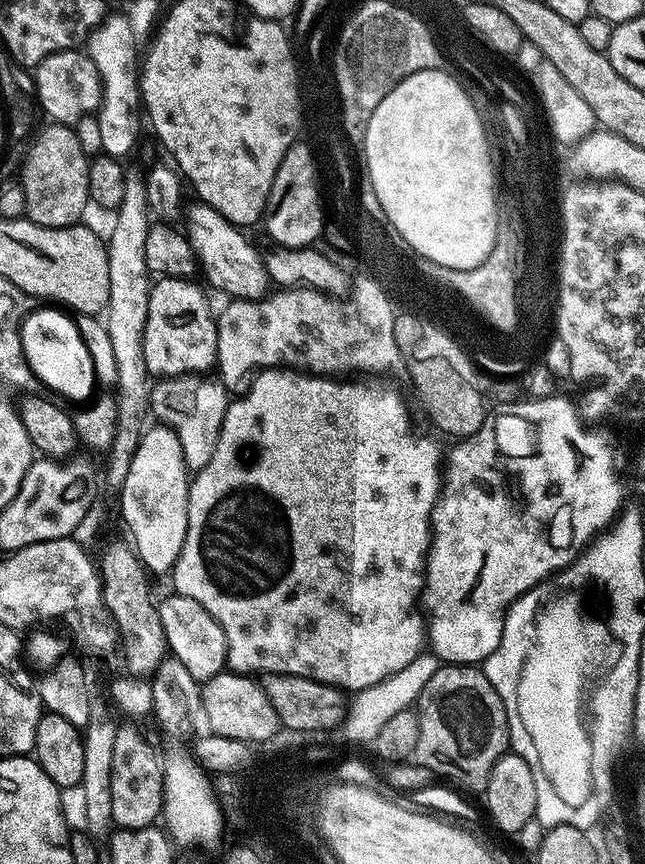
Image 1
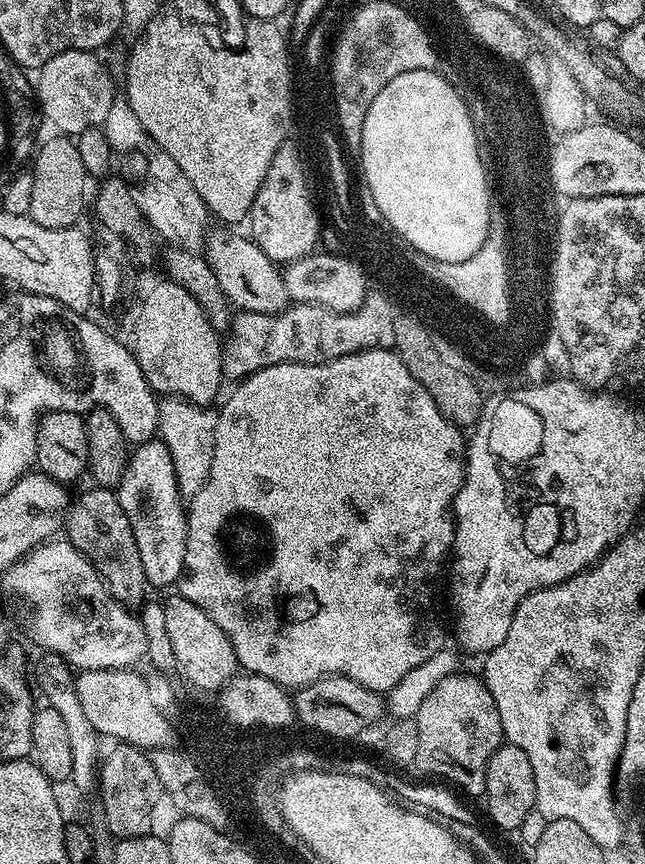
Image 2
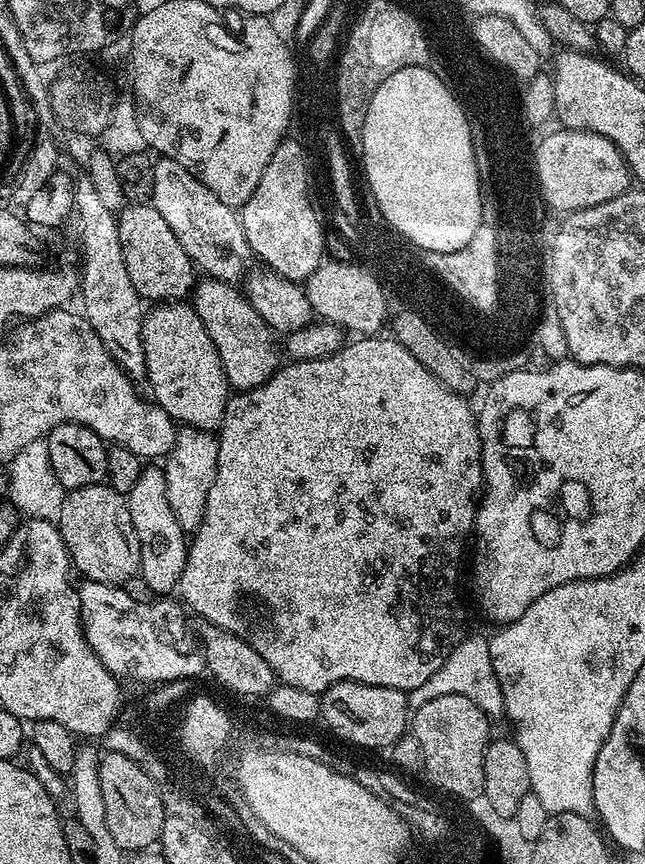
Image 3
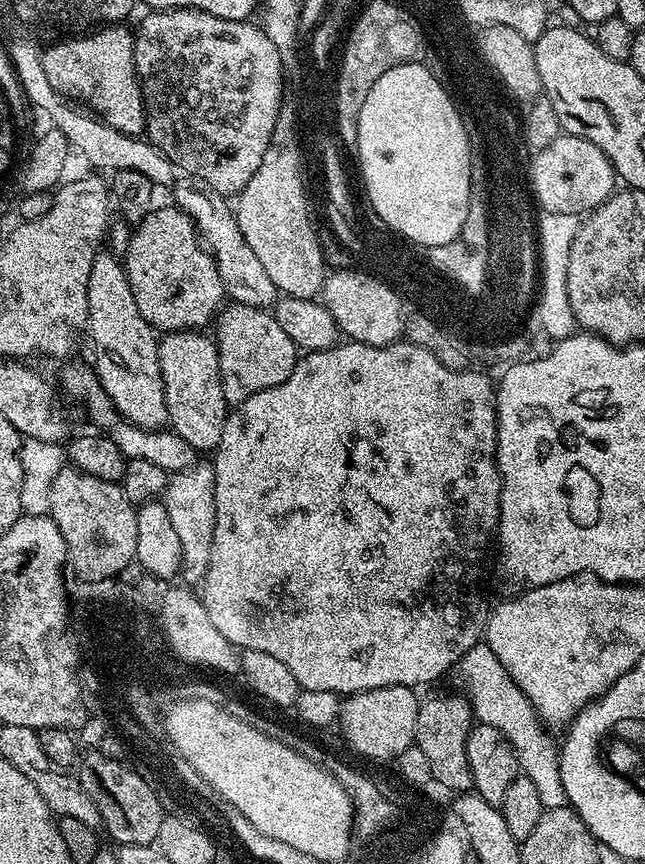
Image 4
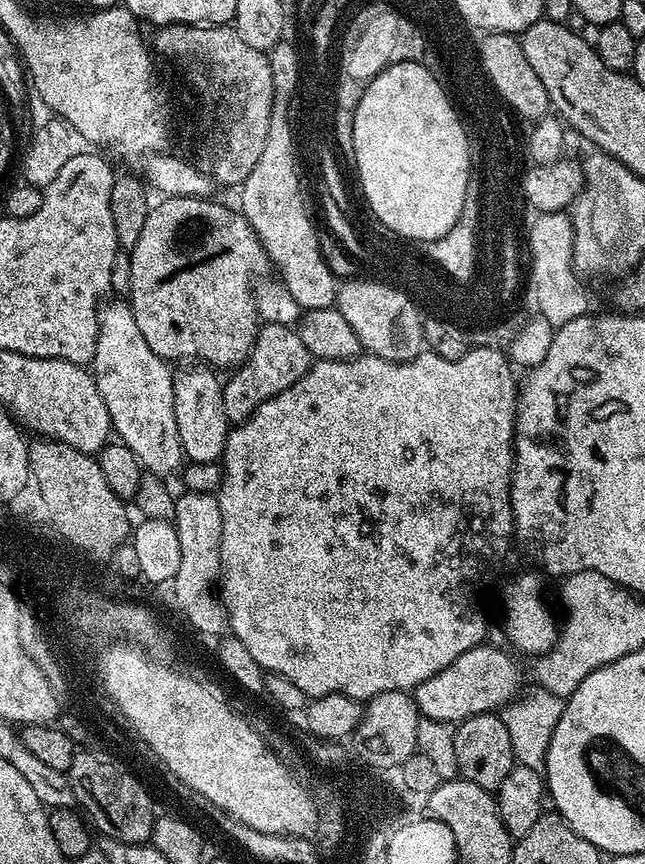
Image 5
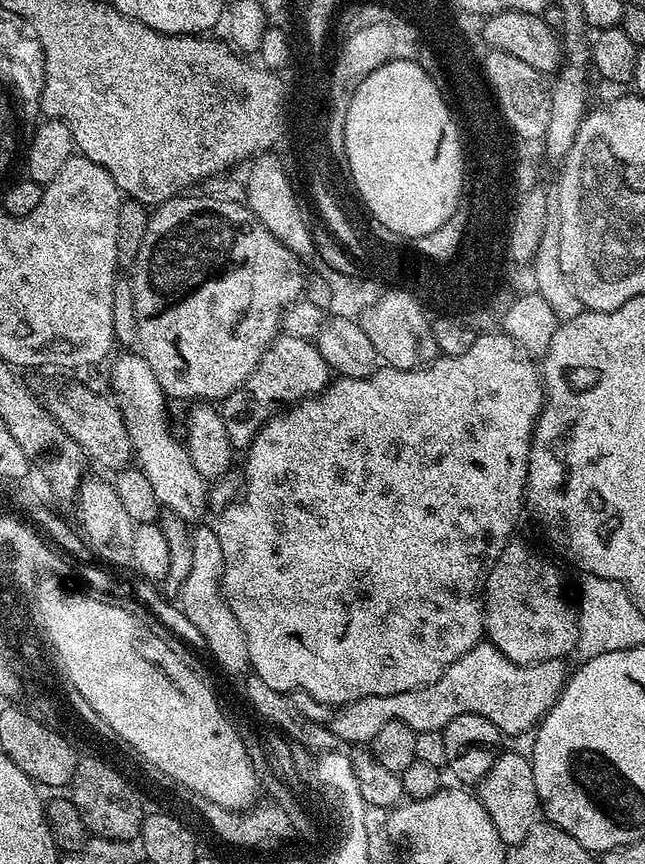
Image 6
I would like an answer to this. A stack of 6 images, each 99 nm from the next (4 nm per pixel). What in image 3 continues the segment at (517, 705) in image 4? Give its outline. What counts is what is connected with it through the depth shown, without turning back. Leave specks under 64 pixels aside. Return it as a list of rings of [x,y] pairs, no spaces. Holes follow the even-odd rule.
[[[465,635],[462,642],[450,650],[446,662],[422,682],[415,690],[408,693],[408,707],[415,710],[426,706],[426,702],[434,702],[434,698],[442,698],[446,694],[462,694],[462,698],[470,698],[474,706],[483,710],[484,715],[489,718],[504,716],[504,699],[502,698],[502,686],[498,682],[498,674],[494,674],[494,662],[490,658],[489,637]]]

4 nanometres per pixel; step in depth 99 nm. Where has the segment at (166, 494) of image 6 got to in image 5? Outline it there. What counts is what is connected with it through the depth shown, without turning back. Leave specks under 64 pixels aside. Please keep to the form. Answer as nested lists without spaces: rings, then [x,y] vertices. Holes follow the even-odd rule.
[[[116,298],[113,304],[105,303],[101,307],[98,346],[90,365],[98,394],[102,394],[102,402],[106,402],[119,443],[134,450],[145,473],[161,478],[169,478],[176,471],[177,475],[186,464],[178,438],[178,418],[174,418],[174,372],[168,368],[171,368],[169,361],[146,346],[146,338],[142,338],[142,330],[138,330],[138,322],[134,322],[131,303]]]

